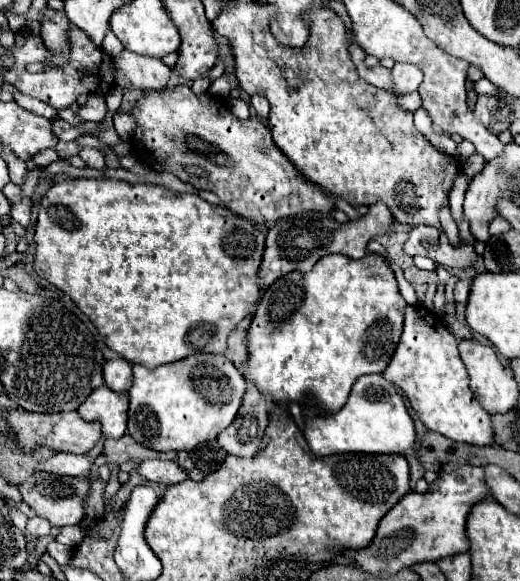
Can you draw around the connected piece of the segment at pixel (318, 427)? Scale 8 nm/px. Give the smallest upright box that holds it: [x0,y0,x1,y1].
[305,375,415,457]

